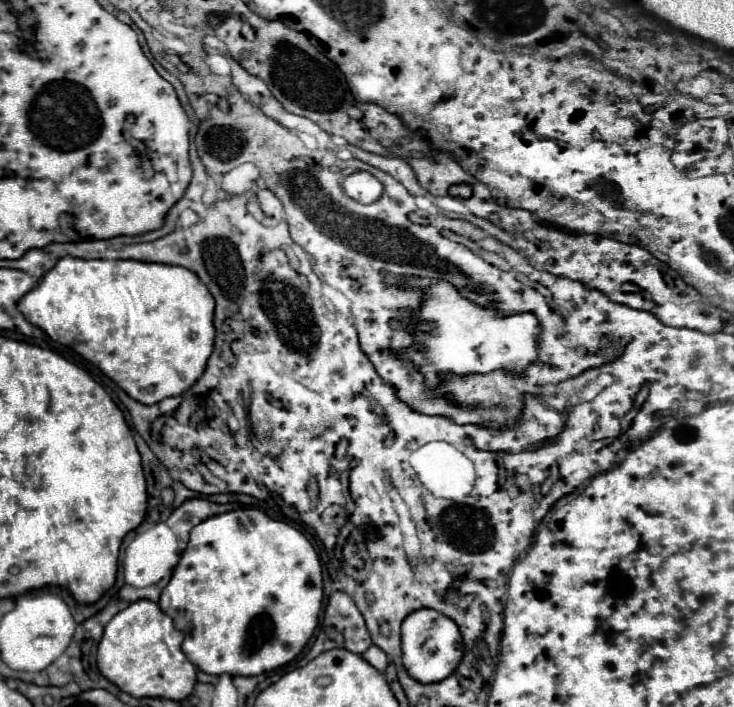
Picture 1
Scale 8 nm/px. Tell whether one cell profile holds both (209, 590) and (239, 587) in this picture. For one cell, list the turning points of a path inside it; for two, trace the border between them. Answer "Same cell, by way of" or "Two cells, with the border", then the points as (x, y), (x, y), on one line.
Same cell, by way of (222, 588)

